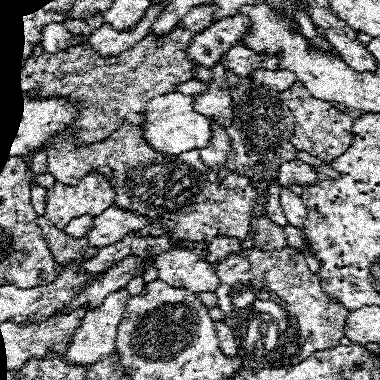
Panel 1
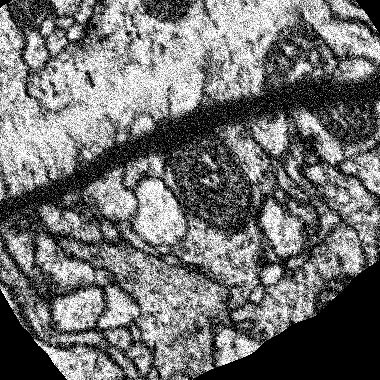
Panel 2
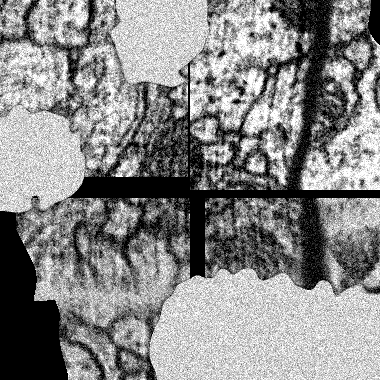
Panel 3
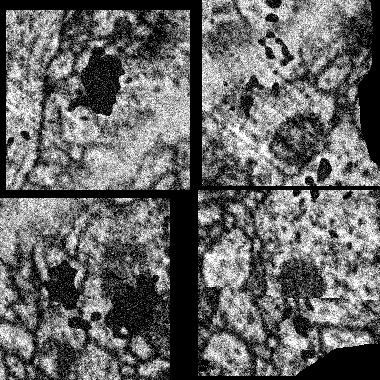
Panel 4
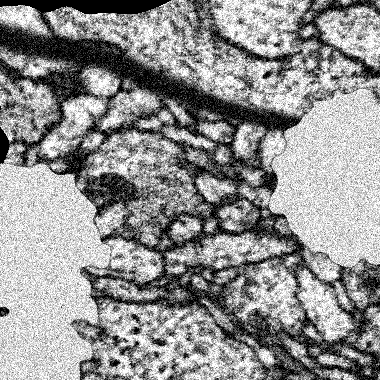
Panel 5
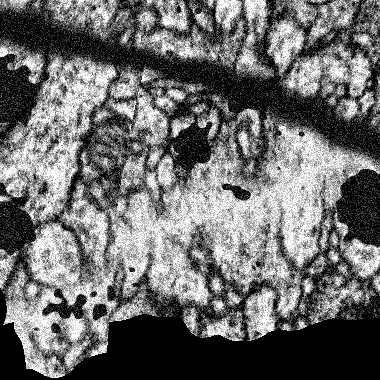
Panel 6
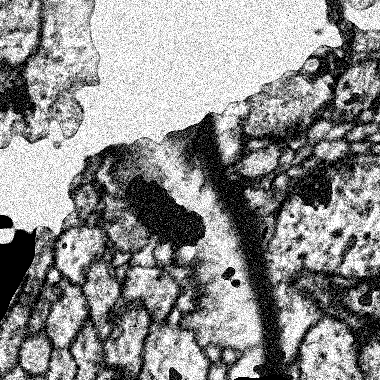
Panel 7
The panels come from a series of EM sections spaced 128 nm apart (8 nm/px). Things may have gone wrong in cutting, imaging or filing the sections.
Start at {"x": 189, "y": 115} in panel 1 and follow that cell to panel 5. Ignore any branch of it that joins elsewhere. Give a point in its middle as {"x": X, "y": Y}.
{"x": 77, "y": 116}

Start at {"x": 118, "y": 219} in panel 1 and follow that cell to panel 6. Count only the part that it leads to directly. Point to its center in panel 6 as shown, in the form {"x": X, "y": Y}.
{"x": 260, "y": 305}

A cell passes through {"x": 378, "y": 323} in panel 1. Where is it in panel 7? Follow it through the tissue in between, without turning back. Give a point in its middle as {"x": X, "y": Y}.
{"x": 289, "y": 80}

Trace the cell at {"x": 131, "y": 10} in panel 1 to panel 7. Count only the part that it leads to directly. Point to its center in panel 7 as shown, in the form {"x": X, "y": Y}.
{"x": 77, "y": 248}

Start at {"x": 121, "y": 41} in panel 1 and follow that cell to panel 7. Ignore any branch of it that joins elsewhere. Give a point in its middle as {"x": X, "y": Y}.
{"x": 69, "y": 314}

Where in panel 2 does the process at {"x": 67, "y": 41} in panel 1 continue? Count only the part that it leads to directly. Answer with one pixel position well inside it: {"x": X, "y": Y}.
{"x": 140, "y": 353}

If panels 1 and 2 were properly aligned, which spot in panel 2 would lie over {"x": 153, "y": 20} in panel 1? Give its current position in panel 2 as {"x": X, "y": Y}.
{"x": 71, "y": 278}

